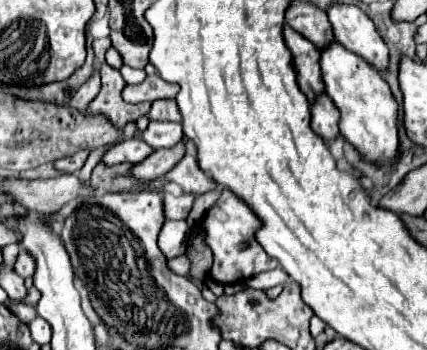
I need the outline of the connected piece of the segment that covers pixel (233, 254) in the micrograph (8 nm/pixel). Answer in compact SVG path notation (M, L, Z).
M230 196L228 200L216 202L202 220L202 234L206 244L214 252L214 264L210 268L212 280L220 284L236 284L244 282L244 278L252 278L260 272L274 270L278 266L278 260L270 258L262 246L256 240L256 230L260 228L258 216L254 216L252 208L248 208L246 202L242 202L238 196Z

